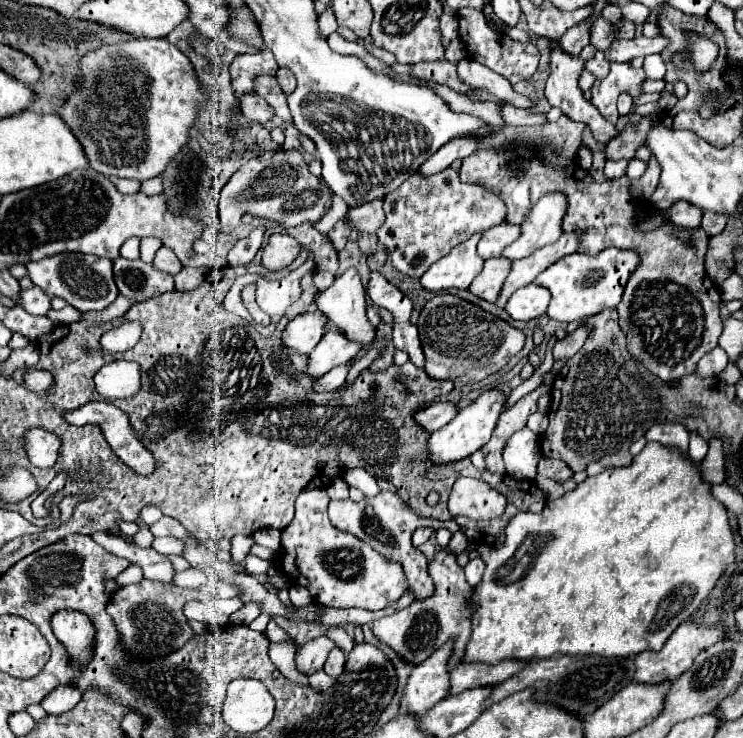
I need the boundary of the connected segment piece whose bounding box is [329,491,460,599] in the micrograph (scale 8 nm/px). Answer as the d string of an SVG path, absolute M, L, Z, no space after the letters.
M379 491L375 497L363 497L361 501L351 501L351 499L331 501L329 503L329 519L337 529L359 537L361 541L365 541L373 549L377 549L381 555L385 555L393 561L401 561L407 581L409 581L409 587L415 591L415 599L425 599L429 593L433 593L433 581L427 573L425 555L411 545L413 531L417 527L427 527L427 525L437 527L437 529L448 529L452 534L460 530L459 525L453 519L439 521L431 519L431 517L417 515L395 491Z

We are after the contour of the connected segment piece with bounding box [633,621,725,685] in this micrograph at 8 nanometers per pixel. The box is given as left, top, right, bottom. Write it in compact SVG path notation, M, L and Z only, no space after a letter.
M693 621L681 623L681 627L669 637L669 641L663 645L663 649L659 653L639 653L635 657L633 683L657 685L657 683L663 683L663 681L673 681L673 677L679 677L685 669L689 669L689 665L693 665L693 661L695 661L697 653L701 653L701 649L723 639L723 633L725 633L725 629L721 625L705 627L705 625L697 625Z

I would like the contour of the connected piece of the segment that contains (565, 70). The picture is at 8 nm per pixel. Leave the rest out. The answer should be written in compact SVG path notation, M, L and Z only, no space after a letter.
M553 43L553 49L551 49L551 75L547 79L547 87L545 87L545 97L549 101L551 107L559 107L563 111L563 115L567 115L571 121L581 121L589 127L591 135L595 141L599 143L607 143L611 141L613 137L617 137L621 133L621 129L611 123L609 119L605 119L589 101L585 101L583 97L583 91L577 87L577 79L579 79L579 73L583 69L583 61L579 57L573 57L573 55L567 55L561 51L561 47L557 43Z

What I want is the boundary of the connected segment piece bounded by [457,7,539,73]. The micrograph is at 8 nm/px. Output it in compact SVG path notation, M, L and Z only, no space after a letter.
M469 7L459 9L457 19L459 19L461 37L467 45L467 53L471 59L475 59L487 67L493 67L493 69L503 69L503 71L509 71L507 67L513 67L513 73L535 73L537 71L539 49L533 43L519 43L519 41L513 41L507 33L493 31L485 23L483 11L477 11L477 9L469 9Z

